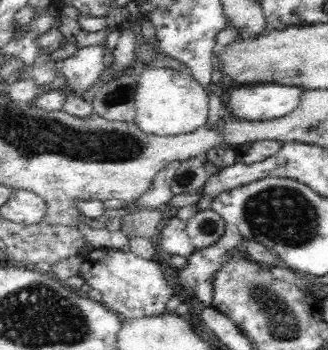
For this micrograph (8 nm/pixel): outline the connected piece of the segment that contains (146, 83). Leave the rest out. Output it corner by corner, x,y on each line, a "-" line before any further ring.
168,67
145,68
137,84
134,123
146,133
187,134
207,122
208,98
205,88
195,80
189,67
185,70
174,70

